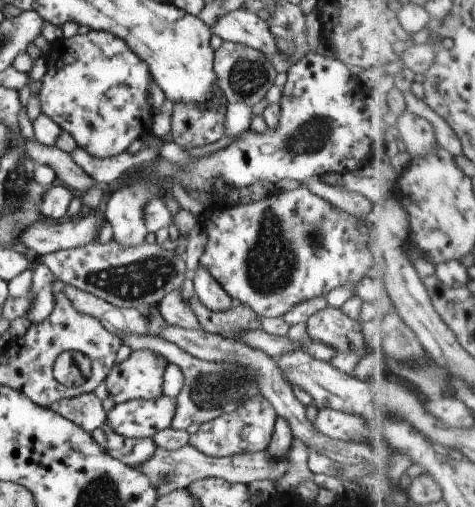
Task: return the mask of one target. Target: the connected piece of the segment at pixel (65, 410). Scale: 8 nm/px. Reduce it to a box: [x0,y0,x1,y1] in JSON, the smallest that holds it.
[52,392,106,434]

